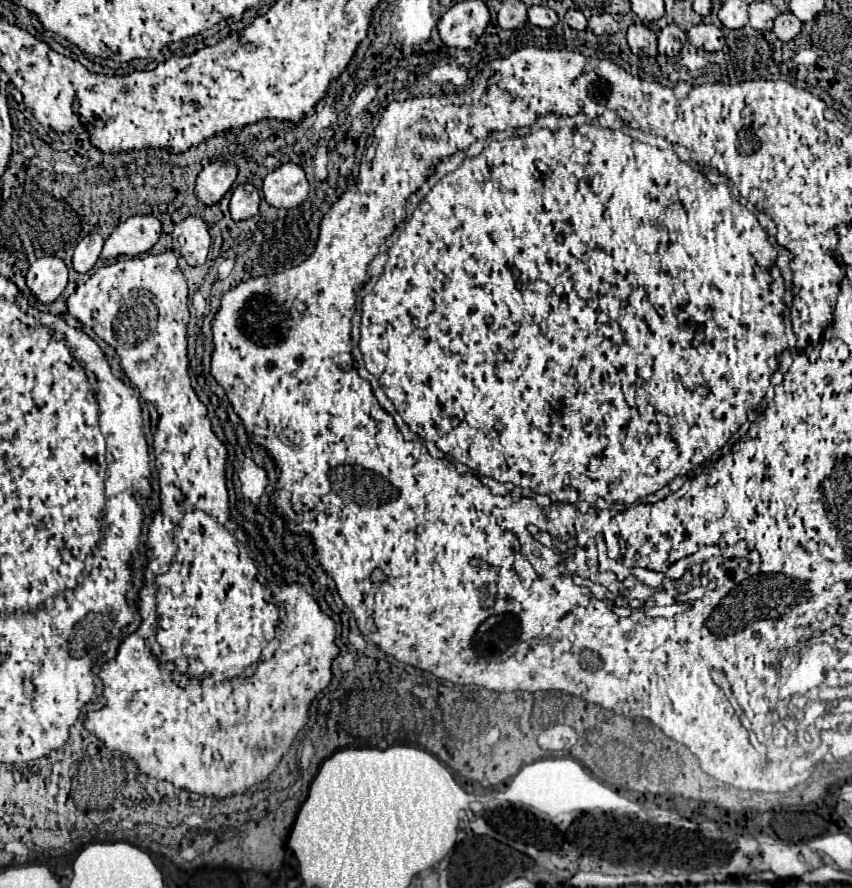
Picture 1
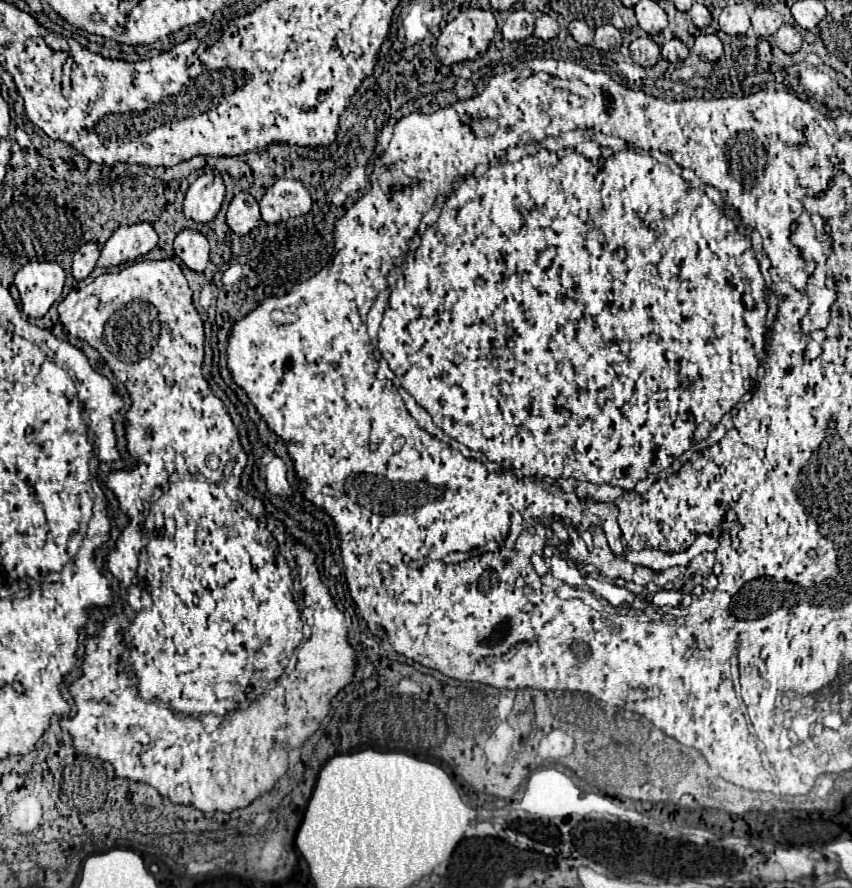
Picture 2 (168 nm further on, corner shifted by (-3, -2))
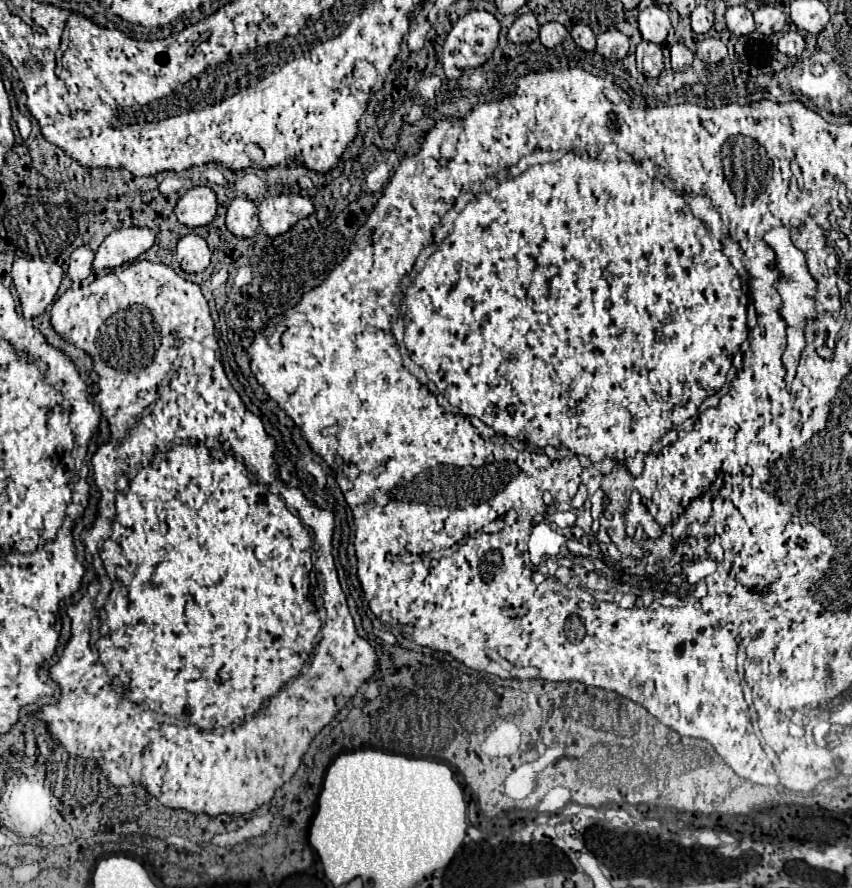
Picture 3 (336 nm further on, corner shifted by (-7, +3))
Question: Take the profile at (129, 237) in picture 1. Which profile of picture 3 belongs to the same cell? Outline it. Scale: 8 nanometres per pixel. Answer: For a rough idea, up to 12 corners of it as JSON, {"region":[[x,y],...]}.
{"region":[[148,228],[114,230],[92,268],[134,262],[154,244]]}

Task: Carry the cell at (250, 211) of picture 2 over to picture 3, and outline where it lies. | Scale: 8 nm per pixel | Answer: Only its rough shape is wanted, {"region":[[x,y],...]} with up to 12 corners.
{"region":[[248,198],[228,206],[226,228],[236,238],[258,234],[258,208]]}

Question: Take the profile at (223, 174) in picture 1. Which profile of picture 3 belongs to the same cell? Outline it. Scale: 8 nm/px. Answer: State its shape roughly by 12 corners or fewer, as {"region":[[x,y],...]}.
{"region":[[196,186],[178,200],[174,214],[186,228],[216,216],[216,196]]}

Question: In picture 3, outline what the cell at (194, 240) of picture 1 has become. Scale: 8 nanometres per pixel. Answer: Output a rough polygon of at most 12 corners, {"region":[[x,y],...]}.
{"region":[[180,238],[176,260],[184,272],[204,272],[210,264],[206,240]]}

